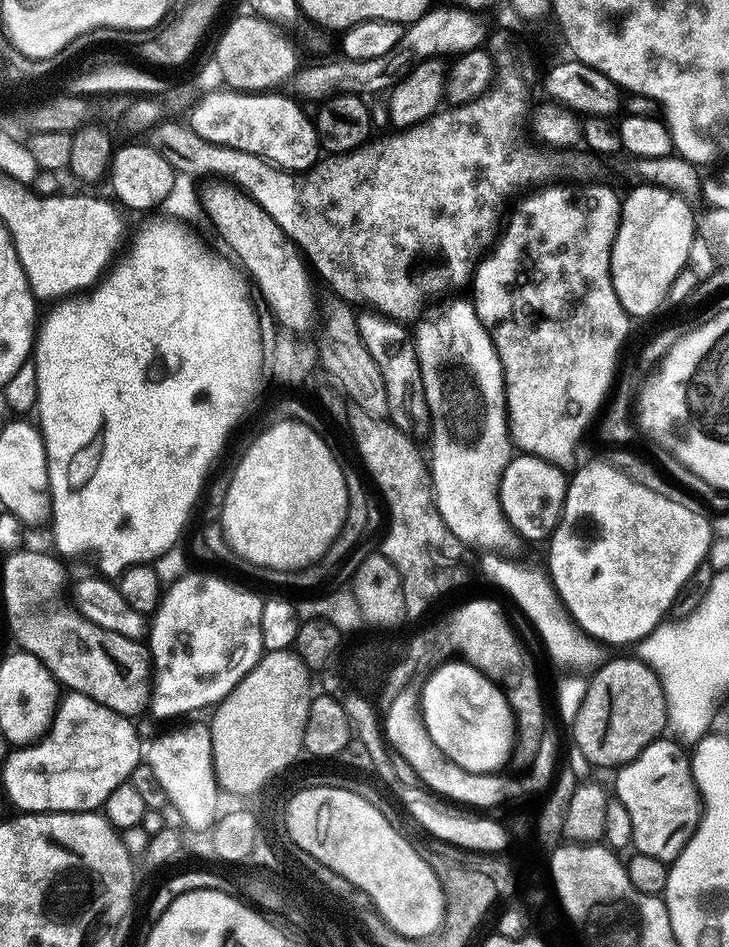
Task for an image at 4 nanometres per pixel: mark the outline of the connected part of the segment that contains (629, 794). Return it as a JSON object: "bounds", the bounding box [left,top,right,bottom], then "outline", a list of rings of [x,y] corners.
{"bounds":[614,738,702,862],"outline":[[[661,738],[650,742],[650,746],[646,746],[646,750],[642,750],[642,754],[638,758],[634,758],[629,764],[621,764],[616,776],[616,792],[614,794],[620,798],[621,804],[628,810],[628,820],[632,823],[632,840],[636,843],[635,851],[641,856],[649,856],[655,860],[663,860],[671,862],[678,858],[678,854],[682,854],[682,850],[688,845],[688,840],[696,833],[696,827],[700,825],[700,813],[702,811],[702,801],[700,799],[700,791],[696,788],[696,781],[692,777],[692,765],[690,763],[690,756],[687,751],[683,752],[679,748],[681,745],[675,739],[668,740],[669,738]]]}

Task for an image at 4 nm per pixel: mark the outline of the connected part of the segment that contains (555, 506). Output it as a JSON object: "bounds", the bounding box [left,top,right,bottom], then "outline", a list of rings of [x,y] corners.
{"bounds":[500,455,569,541],"outline":[[[513,455],[512,461],[500,476],[500,509],[504,512],[513,533],[524,540],[547,541],[564,509],[569,477],[563,467],[546,462],[537,456]]]}

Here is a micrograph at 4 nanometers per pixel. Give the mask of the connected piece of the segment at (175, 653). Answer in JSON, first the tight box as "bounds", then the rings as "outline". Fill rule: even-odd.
{"bounds":[146,570,265,720],"outline":[[[189,570],[184,573],[182,578],[178,578],[173,584],[167,585],[163,589],[159,604],[155,611],[151,613],[150,623],[146,628],[146,651],[150,657],[150,695],[148,698],[147,711],[152,711],[152,716],[156,720],[172,720],[175,716],[184,716],[187,712],[196,712],[199,708],[211,709],[238,686],[238,682],[245,676],[251,668],[264,655],[265,650],[262,646],[262,606],[264,600],[256,592],[251,592],[248,588],[239,588],[236,584],[231,584],[228,580],[223,580],[220,576],[211,576],[208,572],[195,572]]]}

